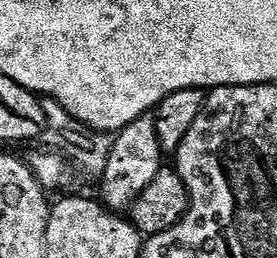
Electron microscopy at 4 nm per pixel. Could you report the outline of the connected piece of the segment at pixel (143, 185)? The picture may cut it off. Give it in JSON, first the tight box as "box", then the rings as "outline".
{"box":[99,114,163,214],"outline":[[[146,114],[135,118],[135,122],[131,122],[114,135],[114,149],[111,150],[111,156],[107,160],[105,172],[99,177],[100,203],[117,214],[132,209],[137,196],[143,194],[143,190],[151,186],[151,178],[159,174],[159,170],[163,167],[161,159],[163,159],[163,153],[159,146],[159,138],[155,134],[153,116]]]}

